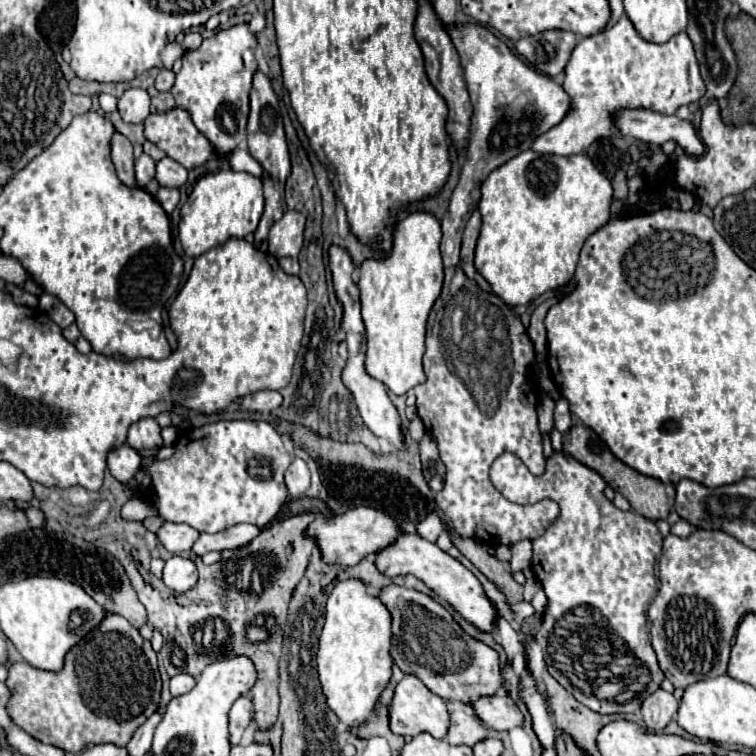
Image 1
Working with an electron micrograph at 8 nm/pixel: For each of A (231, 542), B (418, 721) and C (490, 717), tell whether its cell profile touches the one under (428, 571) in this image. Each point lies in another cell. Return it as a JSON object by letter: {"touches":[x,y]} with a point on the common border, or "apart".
{"A":"apart","B":"apart","C":"apart"}

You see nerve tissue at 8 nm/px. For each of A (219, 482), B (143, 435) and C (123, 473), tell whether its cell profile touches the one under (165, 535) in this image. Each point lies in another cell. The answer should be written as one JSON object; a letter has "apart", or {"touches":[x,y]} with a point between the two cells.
{"A":{"touches":[185,523]},"B":"apart","C":"apart"}

